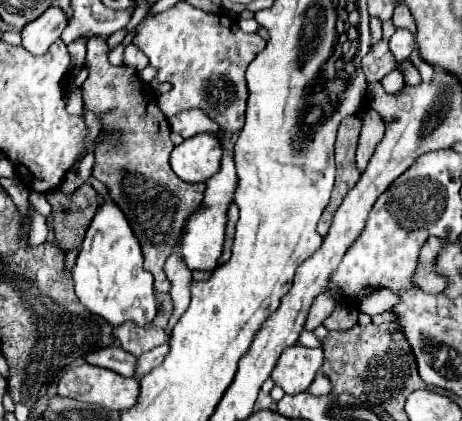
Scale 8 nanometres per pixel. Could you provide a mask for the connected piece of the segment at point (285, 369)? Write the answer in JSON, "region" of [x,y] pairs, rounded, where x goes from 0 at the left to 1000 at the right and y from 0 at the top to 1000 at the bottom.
{"region":[[[630,822],[613,831],[608,850],[591,874],[587,898],[621,936],[647,936],[673,917],[695,865],[699,865],[695,827]]]}

